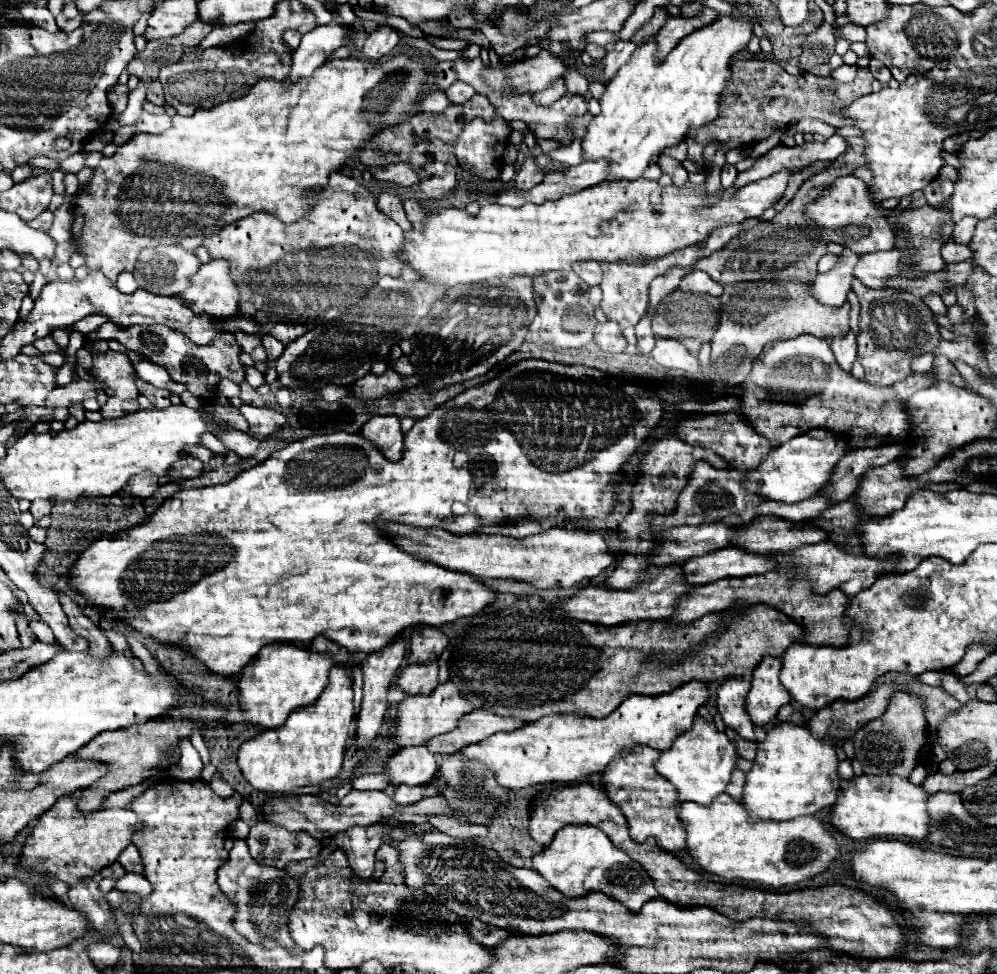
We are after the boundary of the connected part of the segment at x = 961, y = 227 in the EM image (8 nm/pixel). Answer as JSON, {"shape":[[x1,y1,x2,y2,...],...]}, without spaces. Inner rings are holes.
{"shape":[[964,217,962,221,958,221,958,223,954,225,952,239,954,239,956,243,964,243,964,245,968,245,970,239,972,239,972,235,974,235,976,223,978,223,976,217]]}

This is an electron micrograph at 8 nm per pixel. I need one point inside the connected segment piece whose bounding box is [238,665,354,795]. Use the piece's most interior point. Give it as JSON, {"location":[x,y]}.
{"location":[309,749]}

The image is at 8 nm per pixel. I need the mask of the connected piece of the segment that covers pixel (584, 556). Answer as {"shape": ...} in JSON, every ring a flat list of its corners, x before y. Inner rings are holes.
{"shape":[[388,525,388,533,404,551,418,559,440,563,452,571,464,571,482,579,518,579,536,585,538,589,570,589,578,583,600,575,616,561,616,553,602,549,604,537,600,531,576,527,552,527,538,535,514,539,506,535,452,535,440,529,420,529,404,525]]}

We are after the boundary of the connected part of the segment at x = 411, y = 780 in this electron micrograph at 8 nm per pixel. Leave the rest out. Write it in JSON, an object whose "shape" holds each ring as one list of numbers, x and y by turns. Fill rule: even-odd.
{"shape":[[404,747,400,749,386,765,386,775,390,775,390,783,400,785,400,783,408,783,408,785,420,785,420,783,428,783,428,779,432,779,438,771,438,757,434,753,428,751,428,747]]}

